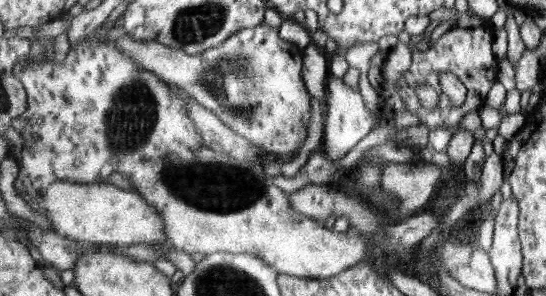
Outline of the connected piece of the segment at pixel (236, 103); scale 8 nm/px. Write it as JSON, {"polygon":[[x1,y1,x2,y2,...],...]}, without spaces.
{"polygon":[[117,24,112,28,109,39,111,39,111,45,117,45,123,50,122,52,130,53,130,56,133,56,134,60,142,65,142,68,156,73,169,85,181,88,187,97,197,101,207,110,212,110,225,126,255,146,260,146,270,154,287,154,303,146,307,138,309,118,311,118,311,98,302,77,303,48,281,40,278,28,267,24,242,28,237,35,231,36,221,46,197,55,167,48,166,45,159,44,159,42,135,40]]}

